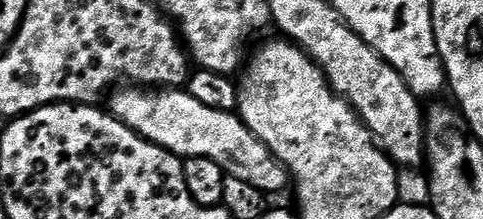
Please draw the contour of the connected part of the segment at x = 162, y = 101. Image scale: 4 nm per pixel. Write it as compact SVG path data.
M118 87L109 94L108 112L110 116L123 121L133 133L164 147L177 157L203 157L220 163L227 175L244 179L252 183L261 193L273 195L291 184L292 178L285 167L268 151L242 118L234 113L225 113L219 109L200 103L189 91L182 89L162 89L151 91L146 87Z

